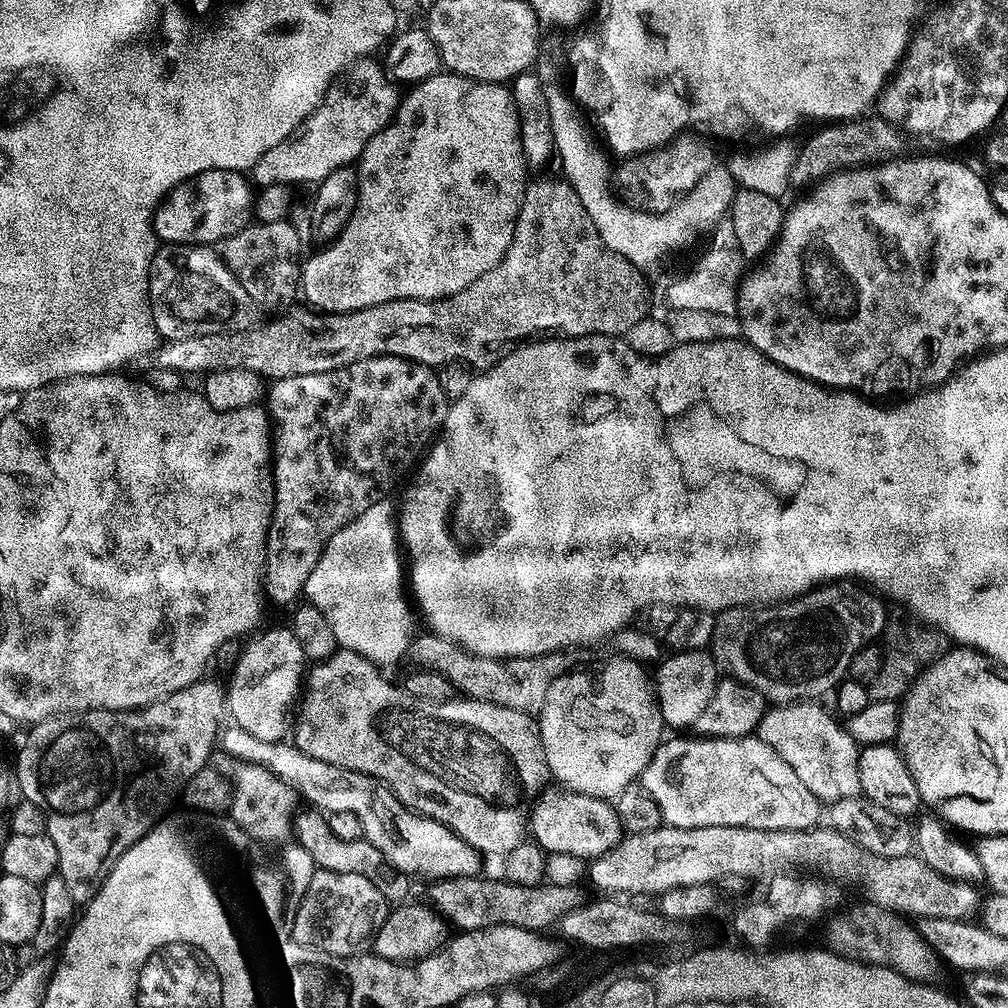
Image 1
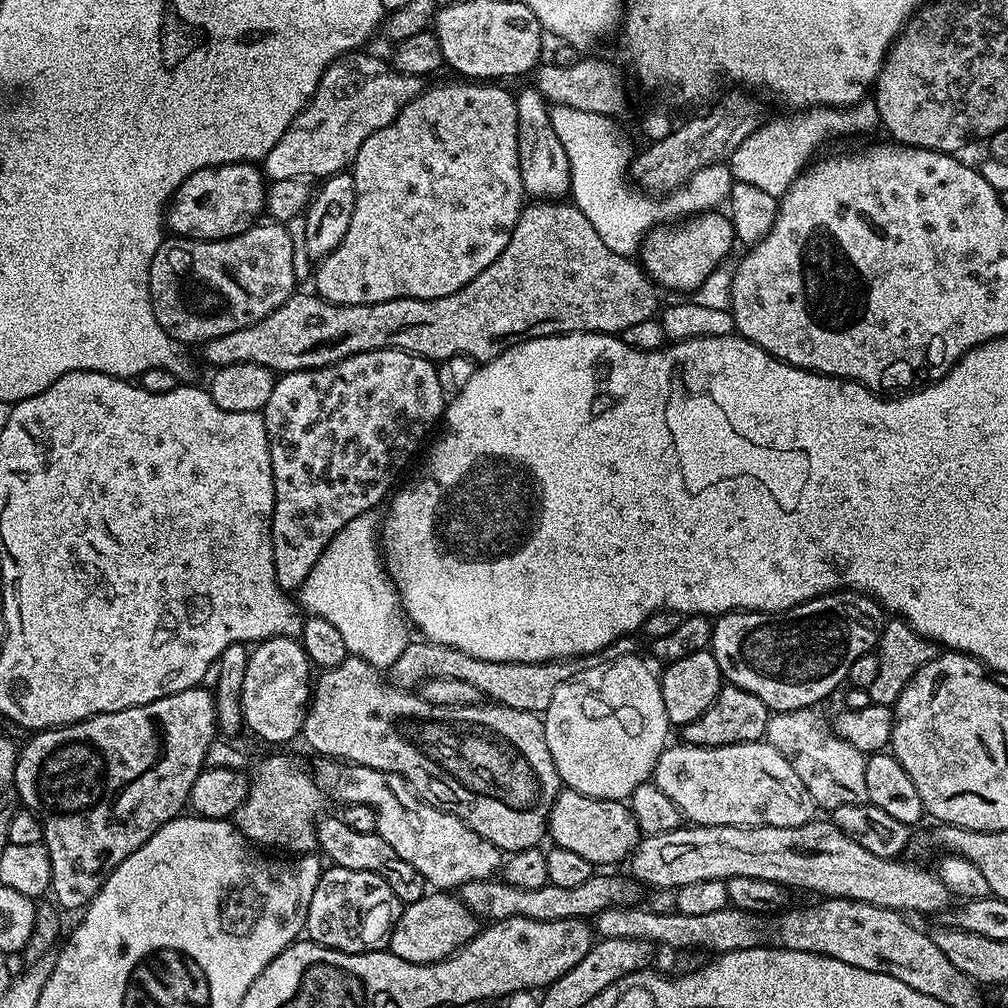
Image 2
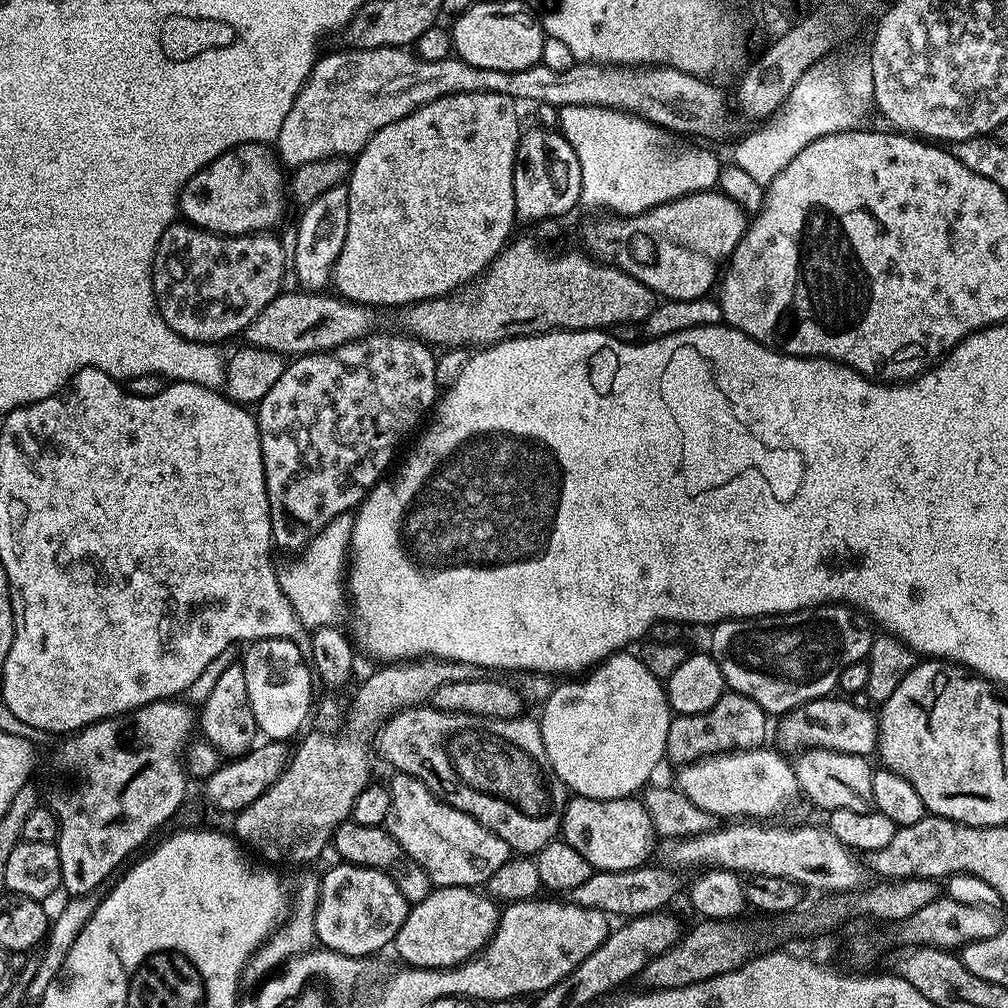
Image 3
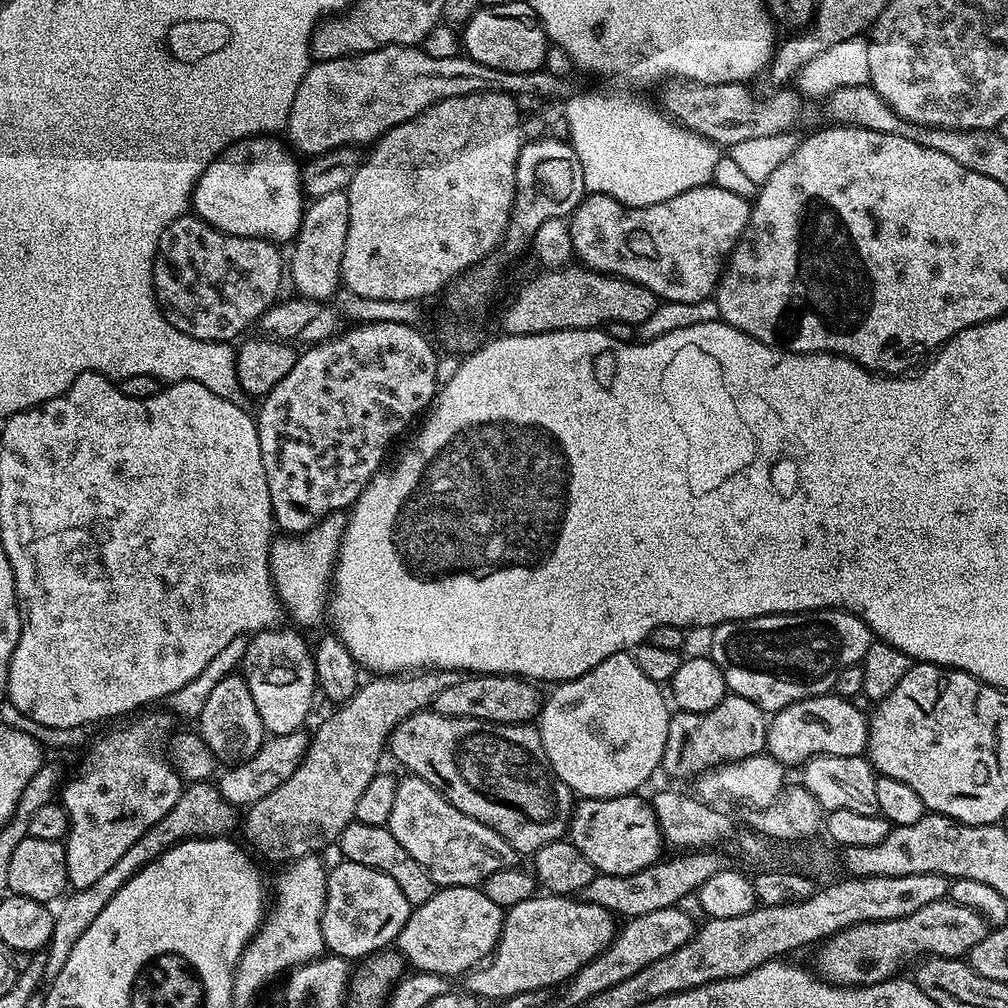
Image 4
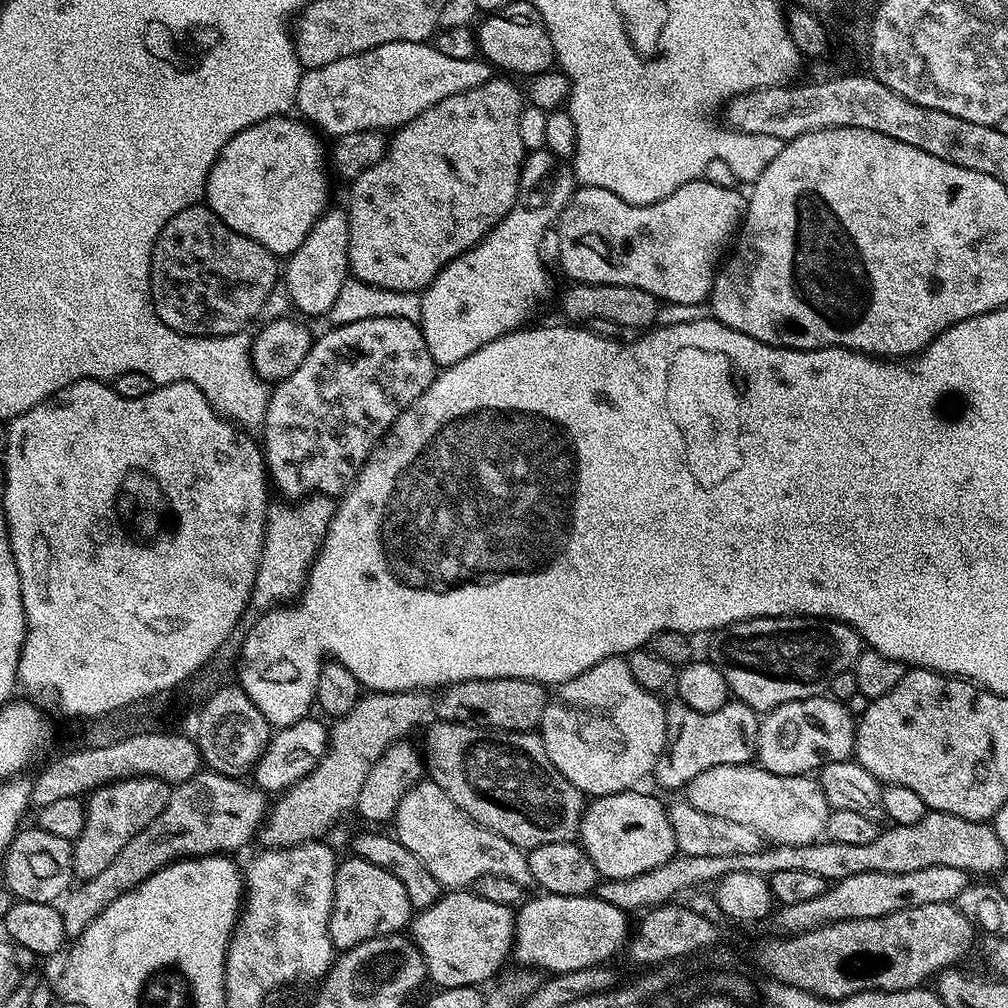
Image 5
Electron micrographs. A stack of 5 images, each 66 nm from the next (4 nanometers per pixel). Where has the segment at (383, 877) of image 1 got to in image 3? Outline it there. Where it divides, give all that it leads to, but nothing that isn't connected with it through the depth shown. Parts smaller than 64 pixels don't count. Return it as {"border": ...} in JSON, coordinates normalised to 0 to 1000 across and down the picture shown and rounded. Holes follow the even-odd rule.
{"border":[[[346,812],[333,820],[329,827],[328,840],[333,841],[334,847],[337,848],[334,850],[340,856],[370,861],[383,867],[391,875],[391,879],[395,879],[395,887],[403,891],[406,899],[419,895],[419,891],[429,886],[431,878],[423,863],[419,863],[419,859],[411,855],[411,851],[407,851],[403,843],[399,843],[399,839],[395,839],[384,820],[359,819],[355,814]]]}

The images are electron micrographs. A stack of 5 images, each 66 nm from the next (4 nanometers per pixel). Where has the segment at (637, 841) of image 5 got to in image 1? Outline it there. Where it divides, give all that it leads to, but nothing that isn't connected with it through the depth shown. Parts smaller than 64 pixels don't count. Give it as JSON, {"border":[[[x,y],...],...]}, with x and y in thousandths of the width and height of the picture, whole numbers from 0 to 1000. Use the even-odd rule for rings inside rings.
{"border":[[[545,780],[536,787],[528,800],[526,829],[541,846],[569,847],[583,855],[614,837],[617,822],[610,801],[604,795],[569,786],[559,780]]]}

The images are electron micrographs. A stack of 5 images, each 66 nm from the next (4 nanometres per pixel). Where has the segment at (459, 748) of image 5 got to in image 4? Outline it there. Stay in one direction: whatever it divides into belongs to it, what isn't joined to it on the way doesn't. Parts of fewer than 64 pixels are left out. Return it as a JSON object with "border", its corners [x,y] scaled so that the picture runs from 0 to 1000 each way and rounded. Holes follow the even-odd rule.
{"border":[[[422,704],[420,706],[412,706],[410,710],[400,714],[400,716],[389,725],[387,750],[388,746],[390,752],[393,753],[395,757],[402,758],[402,760],[405,761],[402,763],[404,763],[408,769],[427,776],[427,780],[431,780],[449,800],[454,804],[458,804],[458,808],[462,808],[466,812],[478,815],[478,819],[486,819],[486,823],[490,823],[498,831],[502,831],[502,835],[513,847],[533,845],[538,839],[557,832],[557,830],[563,826],[563,818],[567,816],[569,787],[563,783],[562,776],[558,776],[548,767],[548,761],[542,752],[542,744],[538,740],[538,732],[536,731],[535,725],[533,725],[528,718],[487,718],[486,716],[478,716],[470,712],[442,712],[434,706]]]}

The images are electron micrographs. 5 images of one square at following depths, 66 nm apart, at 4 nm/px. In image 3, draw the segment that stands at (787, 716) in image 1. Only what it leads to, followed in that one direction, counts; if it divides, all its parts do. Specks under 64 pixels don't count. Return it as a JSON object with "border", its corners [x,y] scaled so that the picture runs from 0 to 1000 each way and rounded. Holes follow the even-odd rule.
{"border":[[[799,741],[798,746],[791,754],[788,754],[790,771],[794,777],[795,787],[803,790],[812,801],[817,802],[818,807],[827,804],[851,804],[852,806],[864,806],[867,799],[867,784],[863,781],[863,772],[865,771],[866,759],[861,759],[862,755],[856,750],[847,748],[835,748],[834,746],[825,746],[822,742]]]}

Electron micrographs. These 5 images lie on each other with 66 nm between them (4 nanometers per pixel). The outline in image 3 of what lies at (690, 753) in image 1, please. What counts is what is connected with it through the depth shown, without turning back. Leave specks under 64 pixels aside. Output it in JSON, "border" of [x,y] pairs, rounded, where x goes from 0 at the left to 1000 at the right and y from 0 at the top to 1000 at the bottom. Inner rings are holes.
{"border":[[[762,740],[743,742],[740,746],[716,746],[712,750],[697,750],[687,757],[680,757],[669,774],[670,781],[688,798],[692,804],[700,804],[711,812],[766,812],[777,802],[782,802],[795,789],[794,777],[790,771],[789,761],[782,758]]]}

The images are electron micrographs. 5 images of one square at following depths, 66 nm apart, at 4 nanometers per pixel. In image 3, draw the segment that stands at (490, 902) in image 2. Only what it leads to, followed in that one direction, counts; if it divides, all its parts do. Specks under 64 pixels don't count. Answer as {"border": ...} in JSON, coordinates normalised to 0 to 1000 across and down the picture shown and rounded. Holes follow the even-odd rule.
{"border":[[[636,859],[625,863],[588,864],[577,879],[565,886],[566,896],[598,905],[604,911],[626,911],[639,909],[642,905],[654,905],[662,902],[663,896],[671,889],[672,866],[664,865],[654,859]]]}

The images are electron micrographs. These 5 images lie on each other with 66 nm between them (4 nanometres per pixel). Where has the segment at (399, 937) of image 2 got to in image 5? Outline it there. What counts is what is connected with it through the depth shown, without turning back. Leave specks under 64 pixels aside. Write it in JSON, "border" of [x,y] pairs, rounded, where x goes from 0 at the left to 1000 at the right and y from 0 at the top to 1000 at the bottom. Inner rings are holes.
{"border":[[[444,883],[438,888],[431,899],[412,906],[407,917],[409,934],[421,951],[425,963],[424,971],[433,975],[434,981],[450,978],[480,978],[487,968],[492,968],[510,944],[512,931],[512,905],[502,899],[494,899],[494,895],[482,895],[482,891],[473,889],[468,883]]]}

